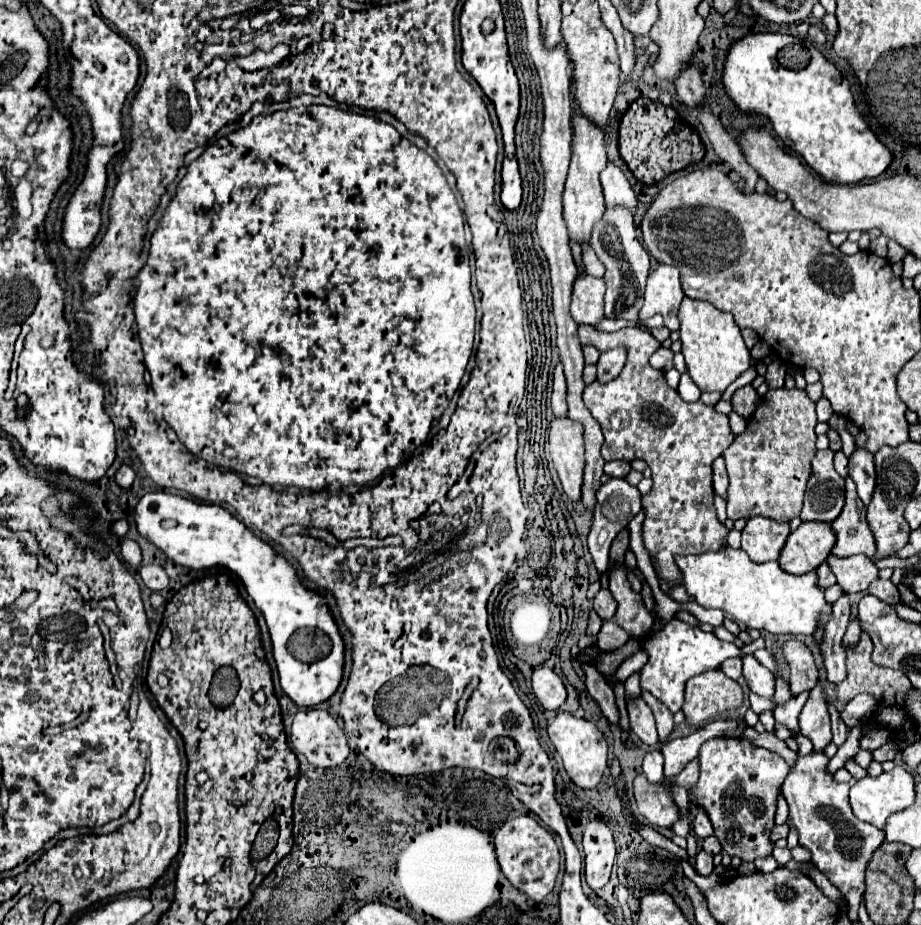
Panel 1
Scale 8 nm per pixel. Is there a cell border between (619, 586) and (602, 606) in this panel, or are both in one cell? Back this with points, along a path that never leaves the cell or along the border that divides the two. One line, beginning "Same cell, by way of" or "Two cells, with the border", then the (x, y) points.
Two cells, with the border (609, 589), (617, 602), (617, 610), (613, 619)

